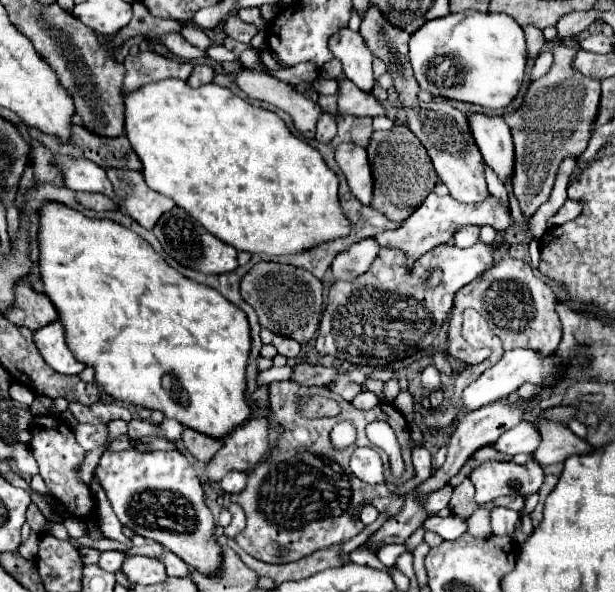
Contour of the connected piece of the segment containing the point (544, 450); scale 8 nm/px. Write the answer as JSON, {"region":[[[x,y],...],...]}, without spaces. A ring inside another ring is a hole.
{"region":[[[525,412],[523,420],[535,424],[541,434],[541,442],[531,454],[531,458],[537,460],[541,466],[563,462],[573,454],[591,452],[589,444],[585,444],[581,438],[577,438],[565,424],[557,424],[557,422],[539,418],[535,412]]]}

